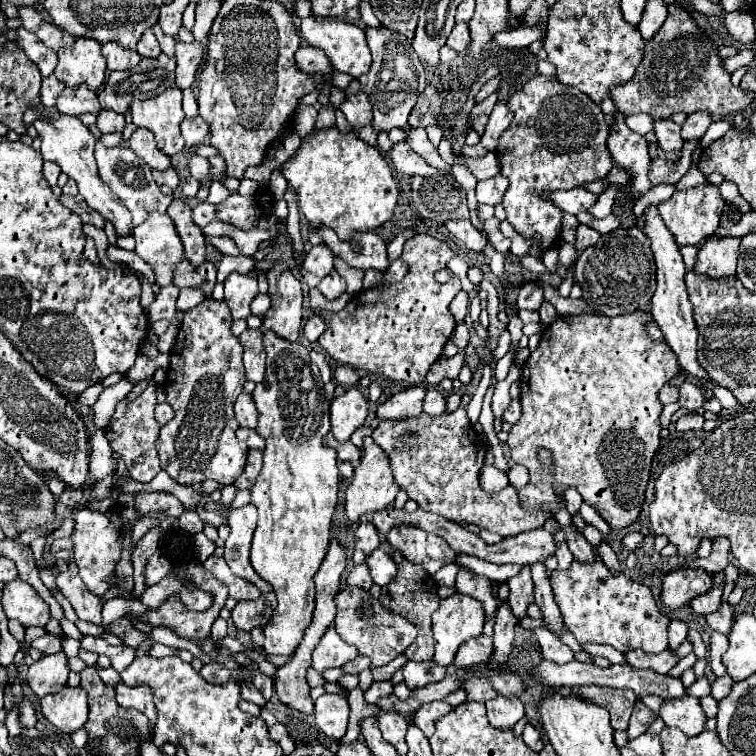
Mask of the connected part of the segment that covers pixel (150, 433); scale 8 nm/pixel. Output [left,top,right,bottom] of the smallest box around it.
[105,382,161,482]

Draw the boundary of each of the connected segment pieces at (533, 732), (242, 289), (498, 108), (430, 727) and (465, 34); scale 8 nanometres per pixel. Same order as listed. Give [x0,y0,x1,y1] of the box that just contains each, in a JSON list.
[[523,724,543,752],[225,274,257,320],[481,102,513,152],[413,700,453,738],[447,22,471,54]]

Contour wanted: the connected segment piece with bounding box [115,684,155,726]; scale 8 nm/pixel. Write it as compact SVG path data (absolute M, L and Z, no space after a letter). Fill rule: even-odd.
M123 684L115 686L117 690L117 702L123 708L135 708L139 712L143 712L151 726L155 724L155 704L153 704L153 690L149 686L137 686L137 688L129 688Z

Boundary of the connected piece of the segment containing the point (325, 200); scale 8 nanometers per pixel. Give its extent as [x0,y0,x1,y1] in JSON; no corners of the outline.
[281,128,399,244]

